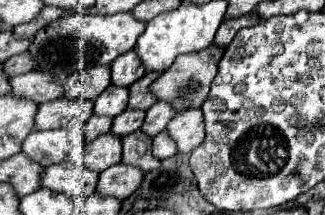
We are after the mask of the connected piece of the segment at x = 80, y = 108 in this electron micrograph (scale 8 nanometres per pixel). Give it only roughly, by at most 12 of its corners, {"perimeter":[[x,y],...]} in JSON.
{"perimeter":[[65,97],[39,105],[35,129],[59,129],[93,113],[93,101]]}

